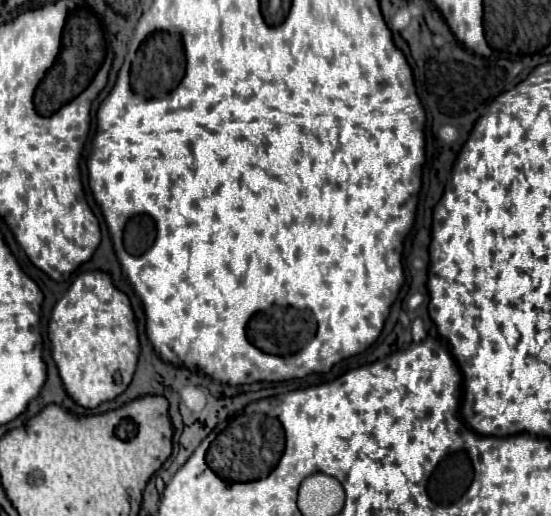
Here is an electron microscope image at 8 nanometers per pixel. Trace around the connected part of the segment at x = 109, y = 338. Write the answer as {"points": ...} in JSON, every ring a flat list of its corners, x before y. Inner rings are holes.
{"points":[[83,272,75,278,67,294,53,308,49,320,49,342,51,342,51,356,63,380,63,388,79,406,97,408,99,404,117,398,131,384,139,358,137,324,129,298,113,286,111,278,105,272],[115,374,121,376,121,382,115,382]]}

